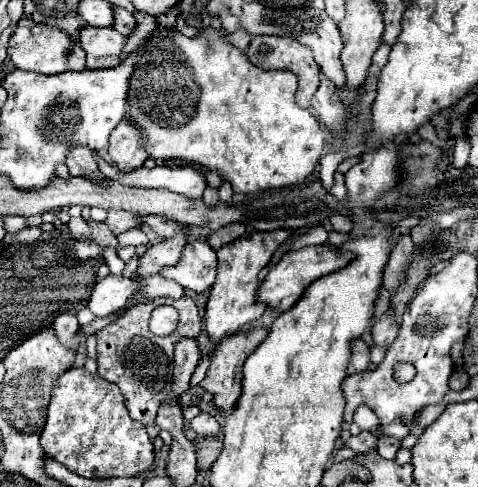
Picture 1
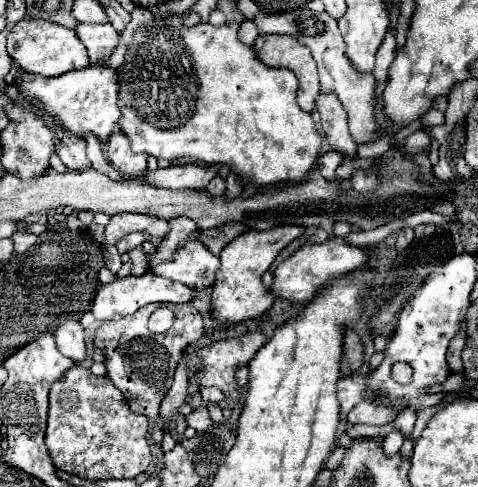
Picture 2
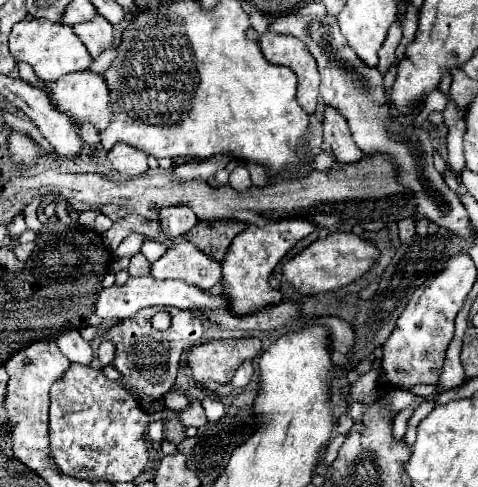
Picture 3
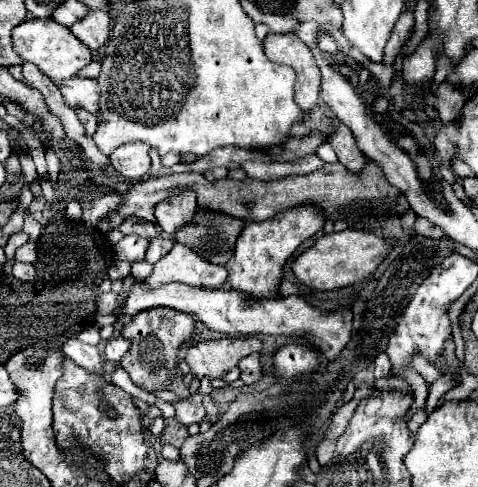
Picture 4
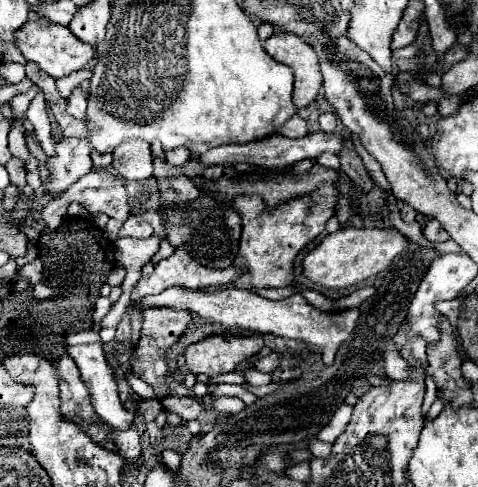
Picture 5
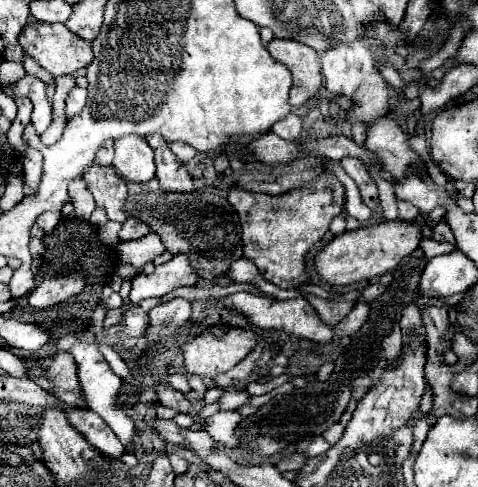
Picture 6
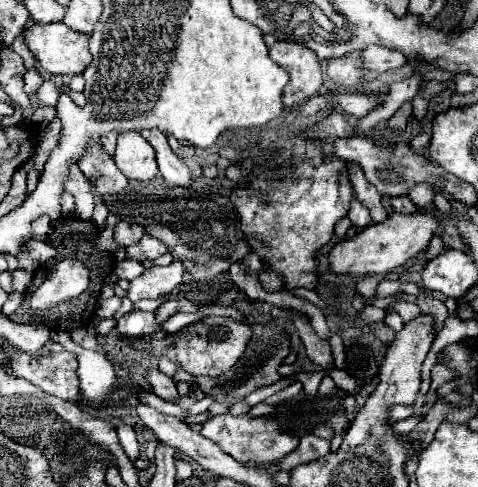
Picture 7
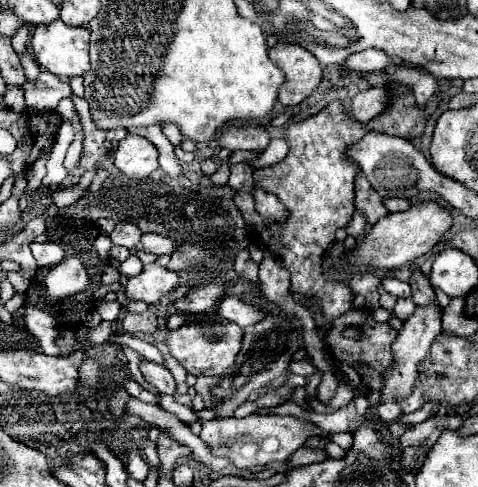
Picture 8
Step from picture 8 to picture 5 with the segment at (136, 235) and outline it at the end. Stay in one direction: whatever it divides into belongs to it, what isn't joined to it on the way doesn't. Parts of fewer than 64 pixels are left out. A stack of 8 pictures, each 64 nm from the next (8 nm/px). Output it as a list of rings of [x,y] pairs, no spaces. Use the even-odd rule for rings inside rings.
[[[130,215],[121,227],[118,237],[132,237],[136,239],[144,239],[146,236],[153,235],[152,226],[146,224],[146,220],[142,220],[139,215]]]

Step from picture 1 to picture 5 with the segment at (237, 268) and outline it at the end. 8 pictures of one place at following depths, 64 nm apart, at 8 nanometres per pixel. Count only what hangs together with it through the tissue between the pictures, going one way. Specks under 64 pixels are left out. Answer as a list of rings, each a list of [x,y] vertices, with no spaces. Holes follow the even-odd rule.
[[[322,184],[318,190],[296,196],[274,208],[266,206],[260,196],[234,196],[232,206],[242,218],[240,250],[234,260],[236,266],[246,266],[248,272],[234,282],[236,288],[280,288],[294,284],[294,258],[298,252],[324,232],[326,222],[334,216],[338,190],[332,184]]]

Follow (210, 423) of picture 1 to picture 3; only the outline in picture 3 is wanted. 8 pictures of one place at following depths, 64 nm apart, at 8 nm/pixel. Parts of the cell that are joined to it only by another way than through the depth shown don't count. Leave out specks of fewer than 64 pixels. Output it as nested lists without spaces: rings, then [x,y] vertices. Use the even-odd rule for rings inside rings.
[[[196,398],[190,402],[190,406],[188,406],[186,410],[178,412],[178,418],[180,418],[180,422],[182,422],[184,426],[196,426],[196,428],[208,422],[202,404],[200,404],[200,400],[196,400]]]

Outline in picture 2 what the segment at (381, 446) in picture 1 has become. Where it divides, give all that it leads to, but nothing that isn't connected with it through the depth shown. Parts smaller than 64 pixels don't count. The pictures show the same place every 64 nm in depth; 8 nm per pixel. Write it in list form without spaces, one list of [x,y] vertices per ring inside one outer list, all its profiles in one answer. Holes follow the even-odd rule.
[[[398,430],[389,433],[382,440],[382,447],[386,455],[392,455],[398,452],[405,440],[404,435]]]

